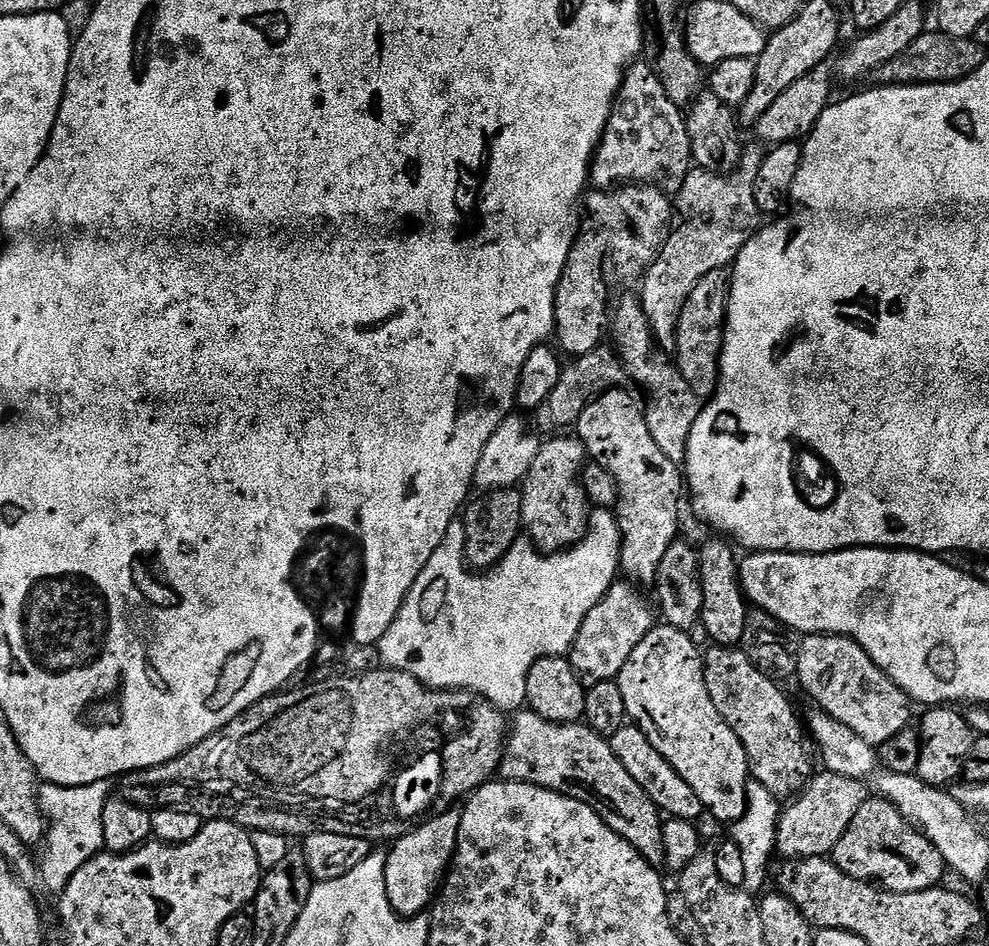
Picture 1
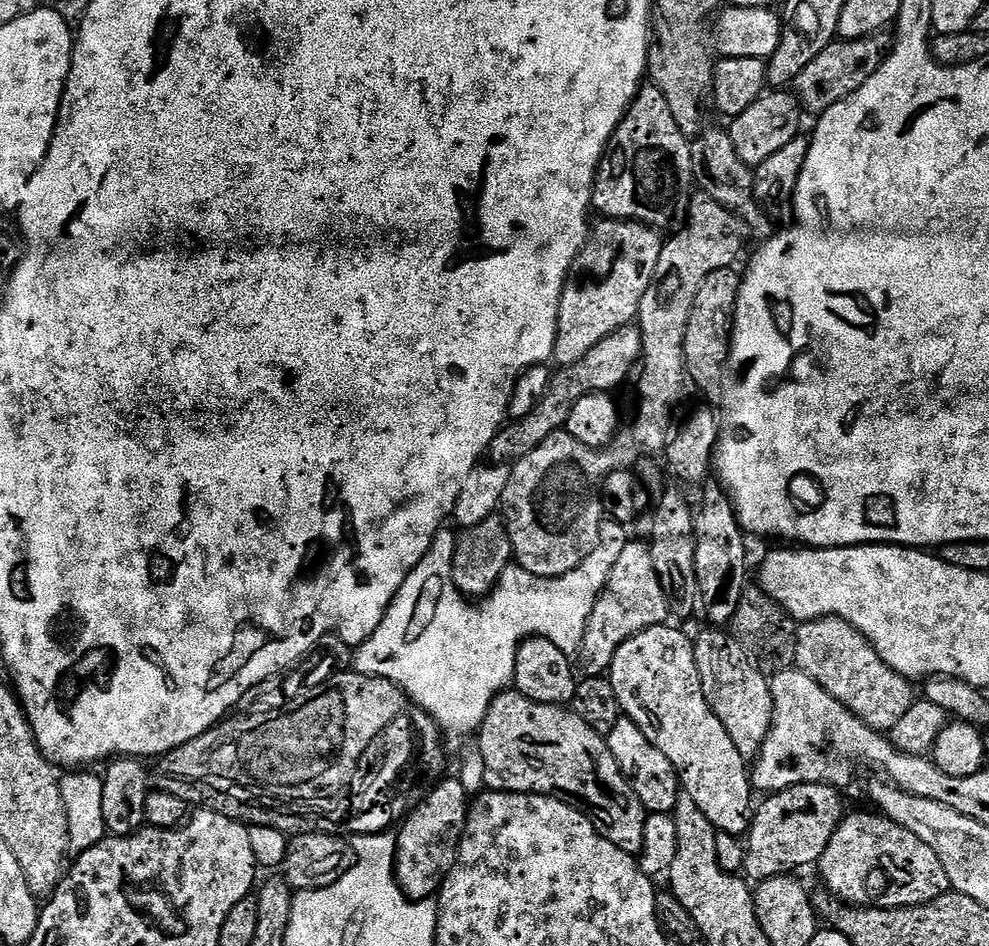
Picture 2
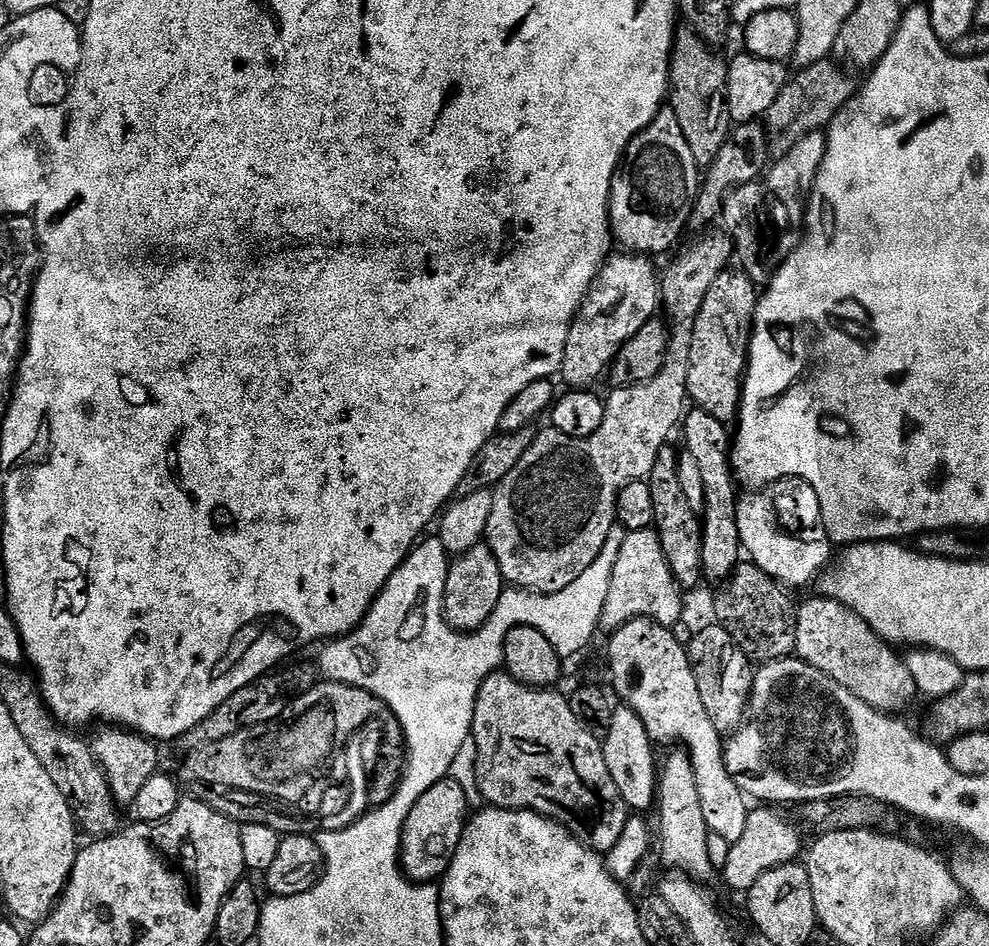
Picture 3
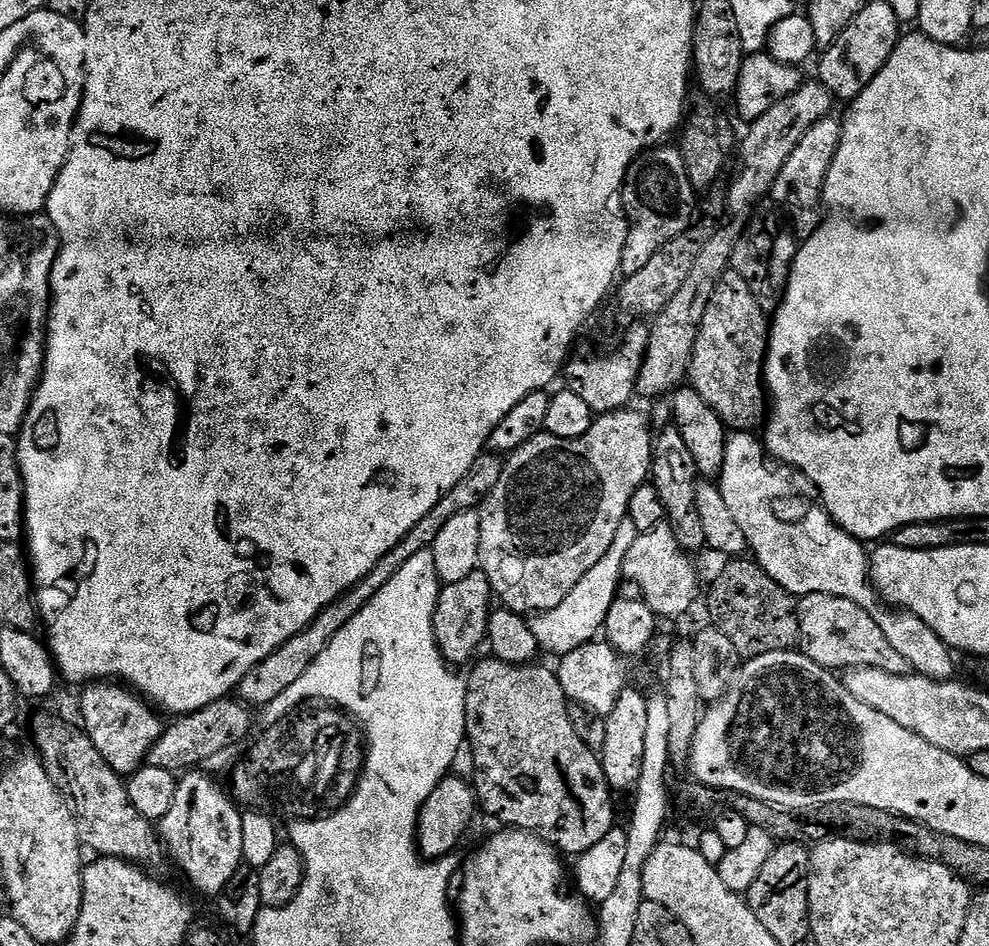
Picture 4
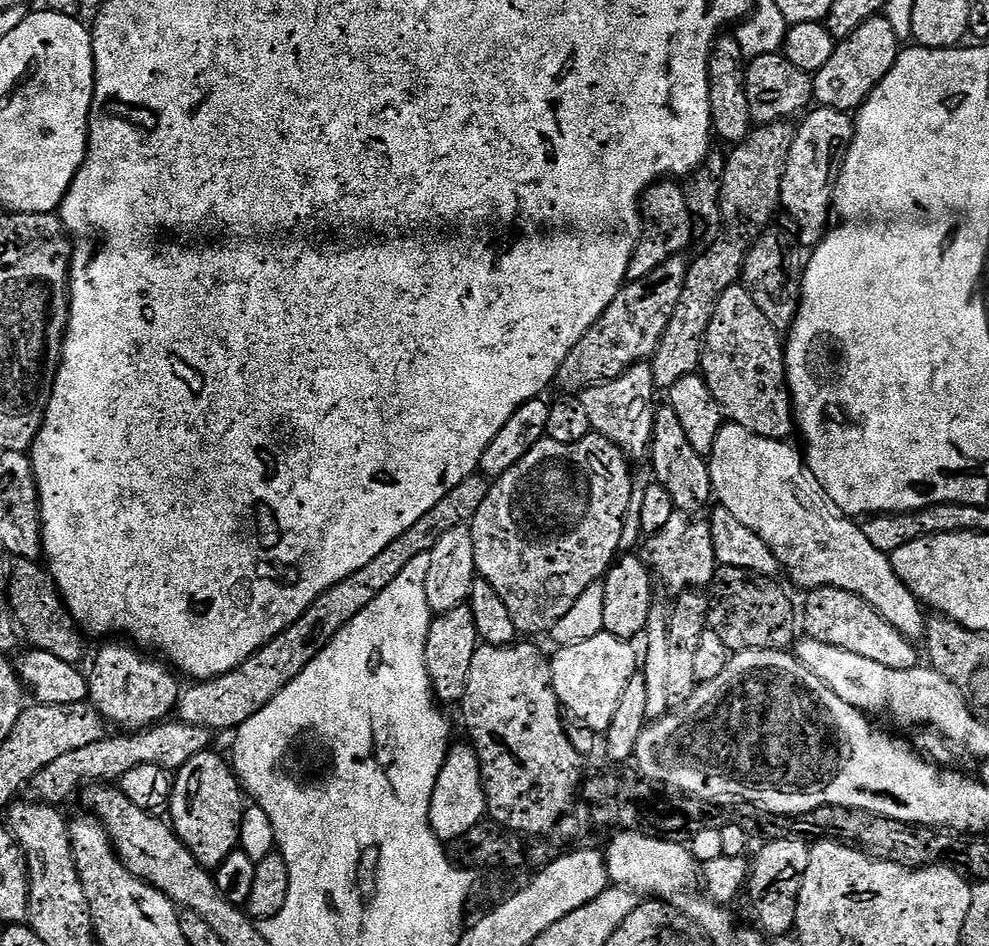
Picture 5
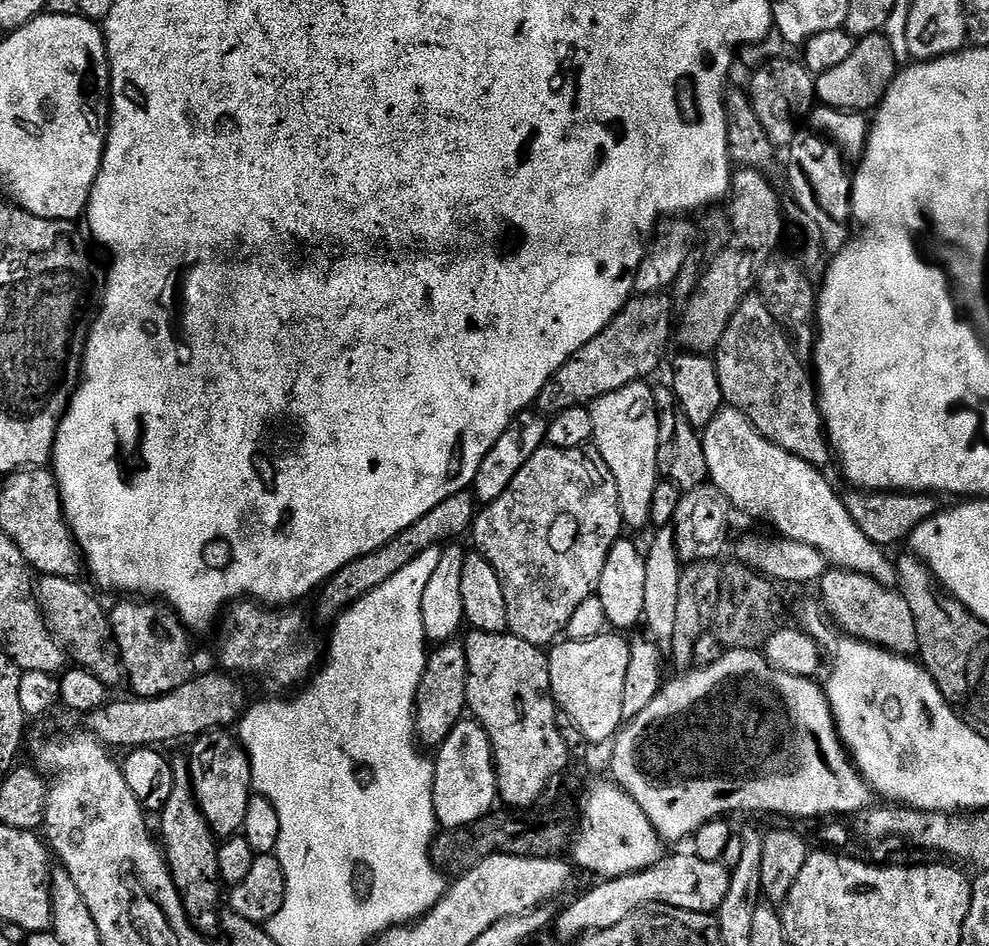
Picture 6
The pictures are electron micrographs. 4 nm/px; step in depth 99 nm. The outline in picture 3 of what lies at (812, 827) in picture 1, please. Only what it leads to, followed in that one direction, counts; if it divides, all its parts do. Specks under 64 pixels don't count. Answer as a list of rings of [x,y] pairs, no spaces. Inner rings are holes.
[[[756,806],[749,811],[746,818],[746,831],[738,842],[734,842],[730,850],[730,858],[722,869],[724,880],[740,894],[747,894],[754,882],[762,878],[770,870],[783,864],[793,863],[800,852],[800,832],[788,820],[779,816],[777,809],[772,806]]]

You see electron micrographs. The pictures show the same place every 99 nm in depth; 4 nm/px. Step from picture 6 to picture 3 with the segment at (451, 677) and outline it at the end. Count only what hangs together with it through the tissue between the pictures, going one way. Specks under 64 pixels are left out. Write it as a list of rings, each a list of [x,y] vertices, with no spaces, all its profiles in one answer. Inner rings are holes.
[[[481,542],[463,556],[453,559],[448,566],[446,590],[444,591],[444,617],[451,628],[458,632],[477,632],[494,614],[506,585],[498,566],[498,558]]]

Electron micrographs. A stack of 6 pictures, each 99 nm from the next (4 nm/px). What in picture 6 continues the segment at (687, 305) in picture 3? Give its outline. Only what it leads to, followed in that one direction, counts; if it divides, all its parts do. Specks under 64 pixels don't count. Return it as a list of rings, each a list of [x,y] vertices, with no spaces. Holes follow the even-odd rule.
[[[595,446],[538,449],[534,458],[514,474],[514,482],[506,486],[502,498],[477,511],[470,529],[470,536],[476,539],[475,551],[494,566],[502,594],[506,594],[507,631],[531,644],[551,645],[555,636],[567,629],[574,610],[596,595],[602,566],[606,566],[606,558],[621,539],[620,528],[624,527],[614,474],[610,474],[610,466]]]

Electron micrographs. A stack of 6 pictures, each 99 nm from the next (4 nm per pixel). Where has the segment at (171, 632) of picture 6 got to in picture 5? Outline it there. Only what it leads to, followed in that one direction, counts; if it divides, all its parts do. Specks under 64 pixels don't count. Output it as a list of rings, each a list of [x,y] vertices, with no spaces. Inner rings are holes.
[[[131,643],[105,644],[108,645],[97,654],[92,664],[92,672],[87,673],[88,700],[109,725],[117,724],[120,727],[117,729],[128,734],[140,733],[167,721],[177,711],[182,691],[182,684],[175,680],[173,669],[163,659]]]

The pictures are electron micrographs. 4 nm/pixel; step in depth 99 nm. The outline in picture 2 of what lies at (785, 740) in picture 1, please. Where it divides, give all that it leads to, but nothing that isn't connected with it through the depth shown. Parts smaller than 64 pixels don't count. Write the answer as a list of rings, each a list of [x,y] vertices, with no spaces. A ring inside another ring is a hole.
[[[724,630],[708,631],[712,632],[704,632],[700,637],[697,635],[694,640],[704,697],[722,726],[726,726],[730,738],[734,738],[734,746],[738,746],[745,761],[755,761],[772,729],[774,702],[769,677],[757,668],[735,636]]]

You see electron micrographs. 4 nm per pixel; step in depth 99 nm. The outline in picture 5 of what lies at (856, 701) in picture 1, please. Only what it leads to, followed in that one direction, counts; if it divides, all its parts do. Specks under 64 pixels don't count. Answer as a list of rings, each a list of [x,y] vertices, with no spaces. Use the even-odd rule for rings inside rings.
[[[813,588],[807,593],[808,601],[802,604],[802,628],[809,637],[818,642],[826,642],[830,646],[838,646],[842,650],[850,650],[854,654],[862,654],[862,658],[874,658],[874,662],[882,662],[882,666],[890,666],[894,670],[910,670],[921,663],[922,656],[916,653],[917,645],[907,640],[874,606],[870,606],[856,592],[847,592],[837,588]]]

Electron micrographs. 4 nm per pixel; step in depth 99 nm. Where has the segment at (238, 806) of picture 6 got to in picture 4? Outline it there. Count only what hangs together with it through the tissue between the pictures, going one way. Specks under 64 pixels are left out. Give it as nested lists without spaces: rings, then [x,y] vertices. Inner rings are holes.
[[[204,770],[185,771],[179,777],[170,810],[158,821],[158,831],[169,857],[176,859],[184,876],[204,896],[219,897],[220,891],[244,864],[242,812],[235,799],[224,792]]]

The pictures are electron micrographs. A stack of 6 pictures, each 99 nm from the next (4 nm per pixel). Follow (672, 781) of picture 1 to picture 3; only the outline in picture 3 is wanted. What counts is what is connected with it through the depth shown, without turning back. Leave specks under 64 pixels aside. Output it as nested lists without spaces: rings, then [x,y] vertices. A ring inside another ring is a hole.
[[[618,706],[614,710],[610,730],[602,738],[602,743],[606,766],[610,769],[610,778],[614,778],[614,786],[618,786],[618,794],[622,794],[626,806],[633,813],[647,813],[647,808],[657,803],[658,756],[656,760],[657,749],[642,718],[638,718],[638,714],[634,714],[632,708]]]

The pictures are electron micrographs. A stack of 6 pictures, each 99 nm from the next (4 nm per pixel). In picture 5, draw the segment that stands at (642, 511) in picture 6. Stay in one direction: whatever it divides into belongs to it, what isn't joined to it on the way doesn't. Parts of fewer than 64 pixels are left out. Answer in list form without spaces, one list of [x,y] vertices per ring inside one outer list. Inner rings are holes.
[[[641,362],[618,378],[589,384],[579,393],[579,398],[586,409],[586,415],[590,417],[592,432],[614,441],[626,456],[635,458],[647,457],[652,447],[652,427],[656,421],[657,409],[657,405],[652,404],[652,395],[657,395],[657,392],[651,363]]]

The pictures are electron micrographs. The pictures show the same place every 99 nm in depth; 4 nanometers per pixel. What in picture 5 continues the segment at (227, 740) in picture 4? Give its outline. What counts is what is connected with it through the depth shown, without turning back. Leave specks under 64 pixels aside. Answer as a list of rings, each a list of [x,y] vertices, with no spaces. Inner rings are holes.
[[[167,720],[167,721],[161,721],[157,725],[152,725],[151,728],[145,729],[144,731],[140,733],[131,733],[128,734],[116,734],[120,736],[116,736],[114,738],[111,738],[111,736],[105,736],[104,738],[100,739],[98,742],[94,742],[93,745],[84,746],[80,750],[72,750],[71,752],[67,754],[62,754],[61,757],[57,759],[55,762],[50,762],[49,766],[44,767],[42,770],[38,772],[38,774],[35,775],[34,779],[31,780],[28,790],[29,793],[32,792],[33,796],[31,796],[35,801],[38,801],[39,803],[46,803],[51,804],[53,806],[60,806],[63,805],[62,802],[66,801],[68,797],[70,797],[76,790],[79,791],[79,788],[86,783],[89,782],[103,782],[103,783],[115,783],[118,782],[122,777],[125,776],[127,771],[134,770],[135,767],[140,765],[158,765],[162,766],[163,769],[170,769],[173,772],[177,772],[180,770],[182,766],[186,764],[186,762],[189,761],[190,758],[196,757],[198,754],[207,751],[211,747],[211,740],[213,733],[204,727],[198,727],[197,724],[188,724],[188,723],[182,723],[179,720]]]

